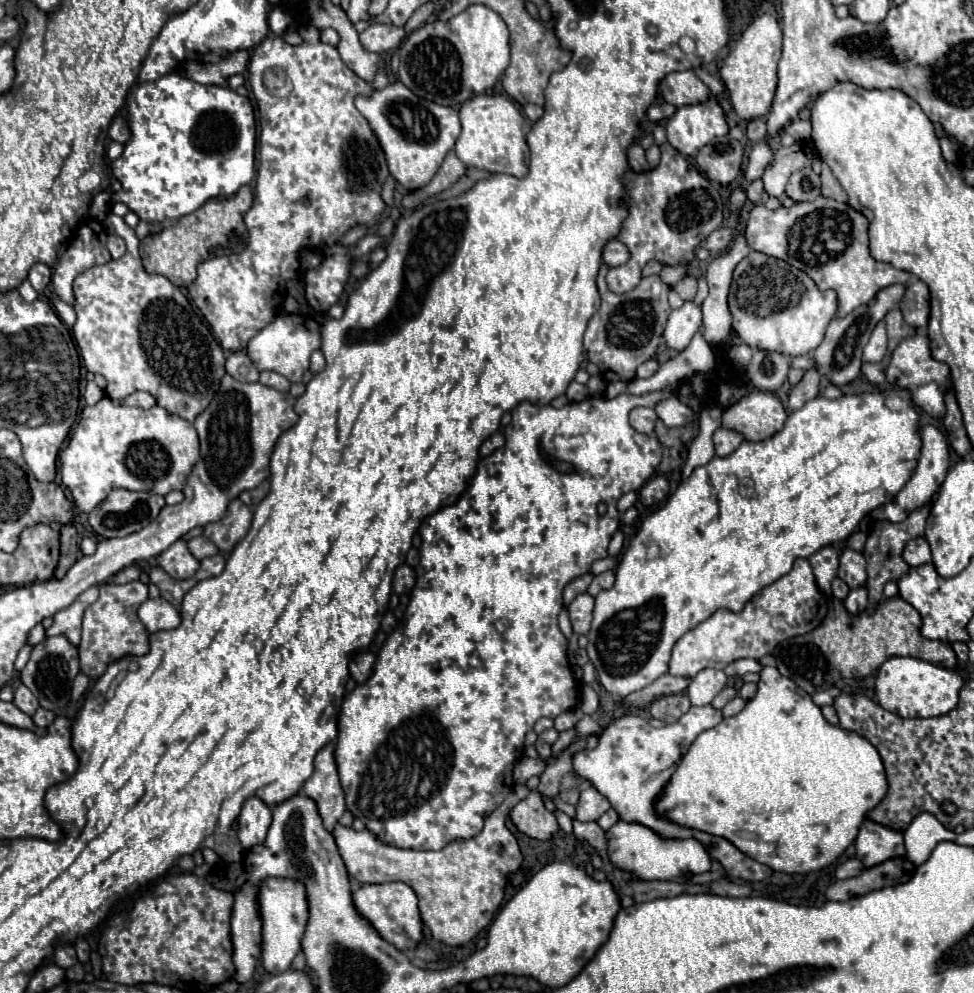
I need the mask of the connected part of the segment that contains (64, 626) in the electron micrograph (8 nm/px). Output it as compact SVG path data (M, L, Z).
M98 586L88 588L86 592L82 592L74 604L70 604L68 608L60 610L54 614L54 624L46 630L46 636L66 636L70 640L72 646L78 646L80 642L80 626L82 626L82 614L84 610L94 604L98 600Z

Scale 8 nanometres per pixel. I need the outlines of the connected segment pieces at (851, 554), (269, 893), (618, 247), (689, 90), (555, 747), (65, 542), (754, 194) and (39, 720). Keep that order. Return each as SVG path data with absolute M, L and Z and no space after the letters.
M844 550L840 556L840 568L838 576L850 586L850 588L860 588L866 584L866 560L860 552L856 550Z
M266 878L260 886L260 916L262 916L262 964L270 974L278 974L290 968L294 956L302 950L304 928L308 922L306 888L300 880L290 878Z
M610 240L606 246L604 246L604 250L602 250L602 260L604 260L604 264L608 264L610 268L612 266L620 266L620 264L624 264L626 260L628 260L628 248L622 244L622 242L618 242L618 240Z
M682 70L682 72L670 72L660 82L660 94L668 104L680 108L708 100L710 90L692 70Z
M570 728L570 730L564 730L564 732L560 732L560 736L558 736L558 740L552 744L552 752L554 752L554 756L556 754L560 754L572 740L576 738L576 728Z
M74 526L60 528L60 560L54 570L54 578L62 578L70 566L78 560L78 532Z
M754 180L748 188L746 188L746 196L750 202L758 204L762 198L764 198L764 186L762 186L762 180Z
M38 708L38 710L36 710L36 714L32 716L32 722L34 722L36 726L40 726L40 728L50 726L50 724L52 724L52 720L54 720L54 712L44 710L44 708Z

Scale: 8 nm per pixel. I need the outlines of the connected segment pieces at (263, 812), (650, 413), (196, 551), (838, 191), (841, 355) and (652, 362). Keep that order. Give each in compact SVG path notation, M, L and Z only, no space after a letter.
M256 796L248 798L242 804L242 812L238 816L238 838L246 850L264 842L266 832L272 824L272 810Z
M634 408L630 412L632 428L642 432L642 434L652 434L656 420L658 420L658 416L656 416L656 412L652 408Z
M196 536L196 538L190 538L188 542L188 550L190 554L194 554L194 558L202 560L202 558L208 558L208 556L214 556L218 554L218 548L204 536Z
M822 162L822 174L820 174L820 178L822 178L822 194L824 194L824 196L834 198L834 200L838 200L838 202L848 202L846 192L842 190L840 182L834 178L830 166L826 166L824 162Z
M892 284L892 286L886 286L882 288L876 298L868 304L862 304L858 306L854 312L850 312L846 318L834 318L830 324L828 324L828 330L826 330L826 338L824 342L814 350L812 354L812 360L816 364L816 370L820 376L828 376L828 380L834 384L834 386L844 386L848 382L852 382L858 374L860 374L860 356L862 356L862 348L866 346L874 326L886 316L888 310L896 308L898 302L902 300L902 294L906 292L906 286L904 284Z
M650 359L642 364L642 366L638 366L638 370L636 370L636 376L638 378L650 378L659 368L659 363L656 359Z

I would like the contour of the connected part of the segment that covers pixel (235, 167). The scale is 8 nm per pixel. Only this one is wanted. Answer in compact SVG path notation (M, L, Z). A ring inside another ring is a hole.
M166 74L156 82L138 84L126 102L132 138L124 146L124 154L112 162L112 172L120 180L122 190L114 200L124 202L140 220L152 224L170 224L198 210L208 198L232 196L240 186L250 184L254 170L256 120L252 104L246 96L222 86L204 86L182 74Z

